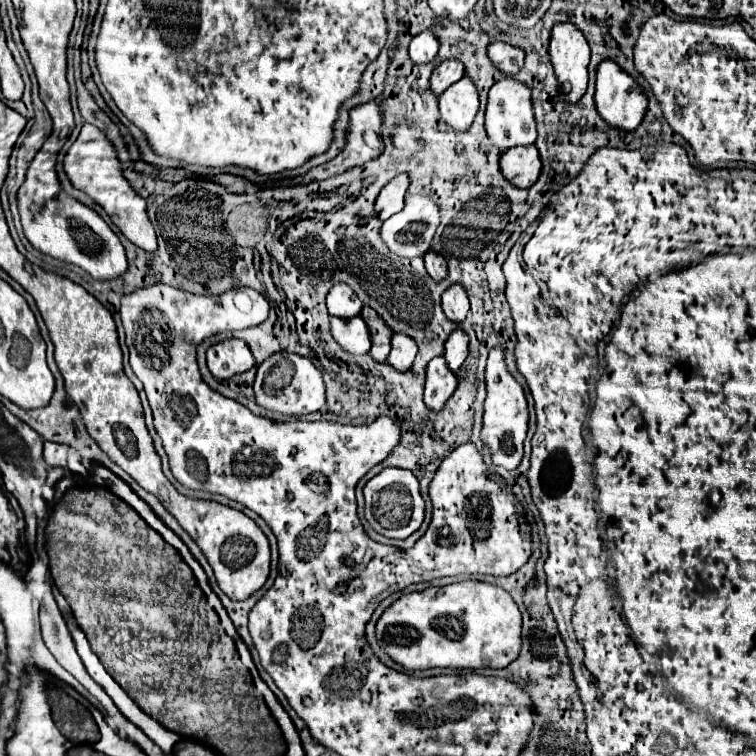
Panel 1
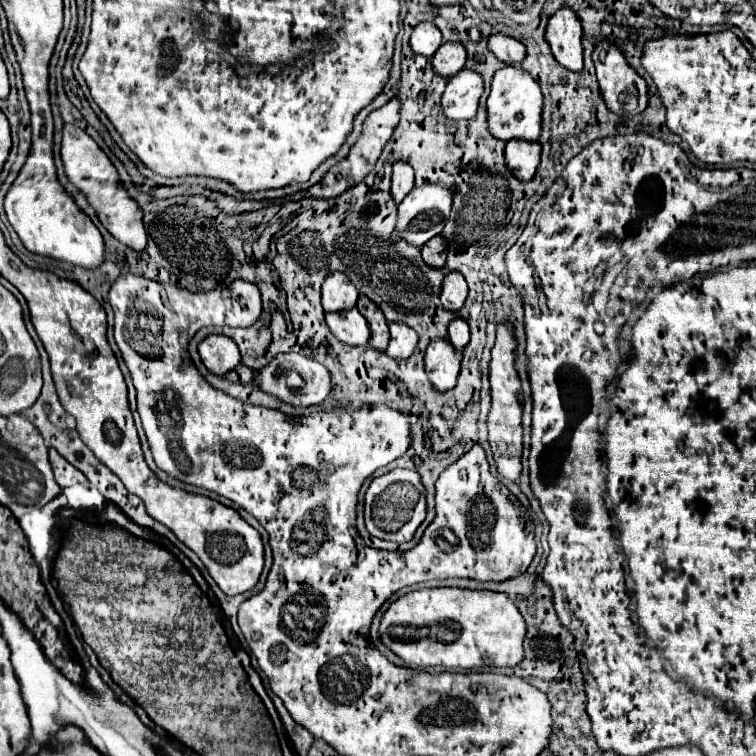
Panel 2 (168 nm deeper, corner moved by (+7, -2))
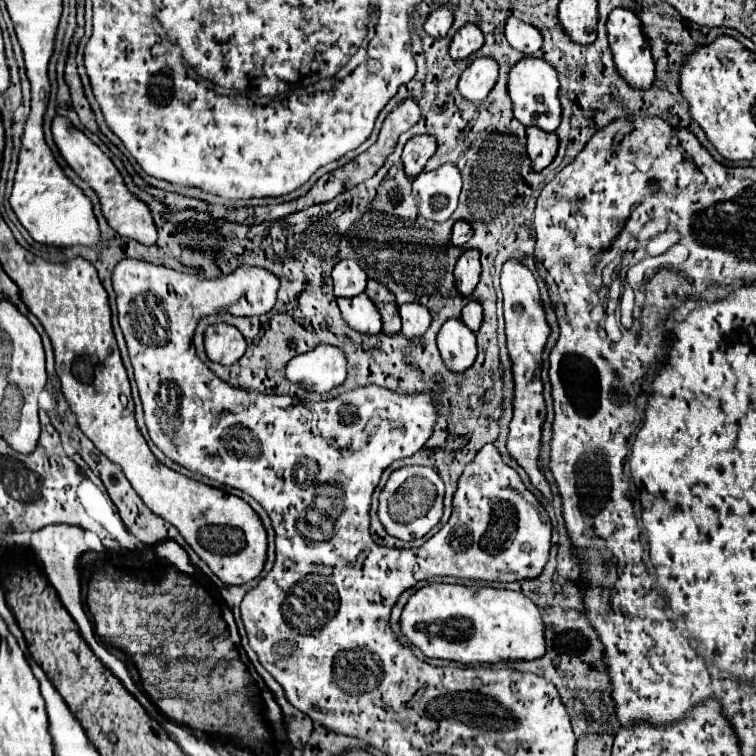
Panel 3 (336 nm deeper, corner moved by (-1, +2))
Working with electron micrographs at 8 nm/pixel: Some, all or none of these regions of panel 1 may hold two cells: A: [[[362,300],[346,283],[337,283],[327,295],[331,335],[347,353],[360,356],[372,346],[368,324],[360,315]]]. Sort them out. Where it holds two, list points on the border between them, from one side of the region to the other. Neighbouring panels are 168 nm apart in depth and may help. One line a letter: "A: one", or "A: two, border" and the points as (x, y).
A: two, border (359, 315), (356, 314), (344, 318), (333, 315), (329, 316)

